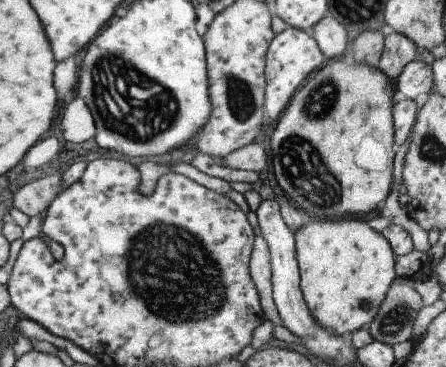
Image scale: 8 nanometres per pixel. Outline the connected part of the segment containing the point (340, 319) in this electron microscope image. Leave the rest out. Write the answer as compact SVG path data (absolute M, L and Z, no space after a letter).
M359 218L337 220L337 222L311 220L307 226L296 230L293 236L300 278L299 288L313 320L327 332L345 337L353 331L359 330L363 324L371 322L391 281L397 276L394 273L394 254L391 247L379 233L368 227L367 219L363 218L363 222L359 222Z

